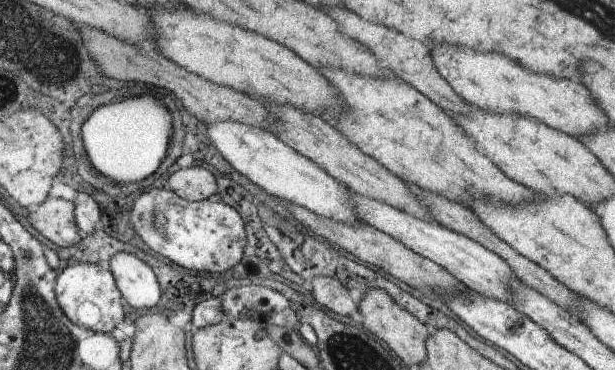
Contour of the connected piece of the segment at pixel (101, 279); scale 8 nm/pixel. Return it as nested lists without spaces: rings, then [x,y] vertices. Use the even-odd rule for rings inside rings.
[[[83,259],[74,267],[63,265],[59,270],[59,277],[55,279],[55,297],[59,307],[75,325],[96,332],[113,331],[125,315],[121,305],[122,293],[117,289],[118,285],[115,285],[113,276],[109,269],[103,269],[98,264],[89,264]]]

